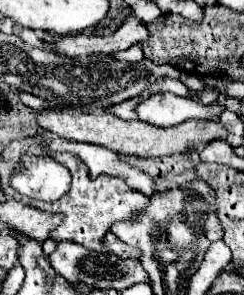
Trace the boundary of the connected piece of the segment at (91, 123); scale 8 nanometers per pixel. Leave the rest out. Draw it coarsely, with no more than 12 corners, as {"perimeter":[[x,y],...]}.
{"perimeter":[[104,110],[38,112],[66,140],[142,158],[202,150],[226,138],[212,120],[156,128]]}

